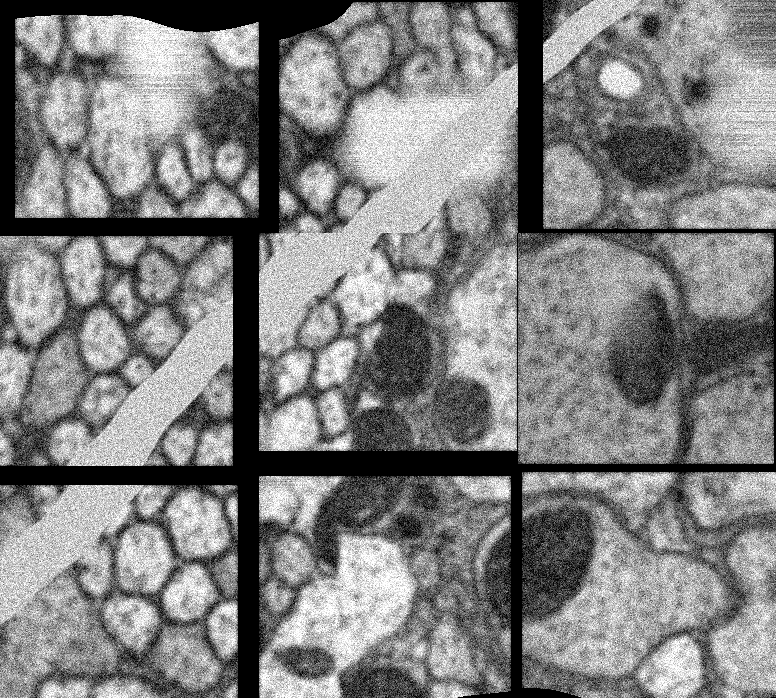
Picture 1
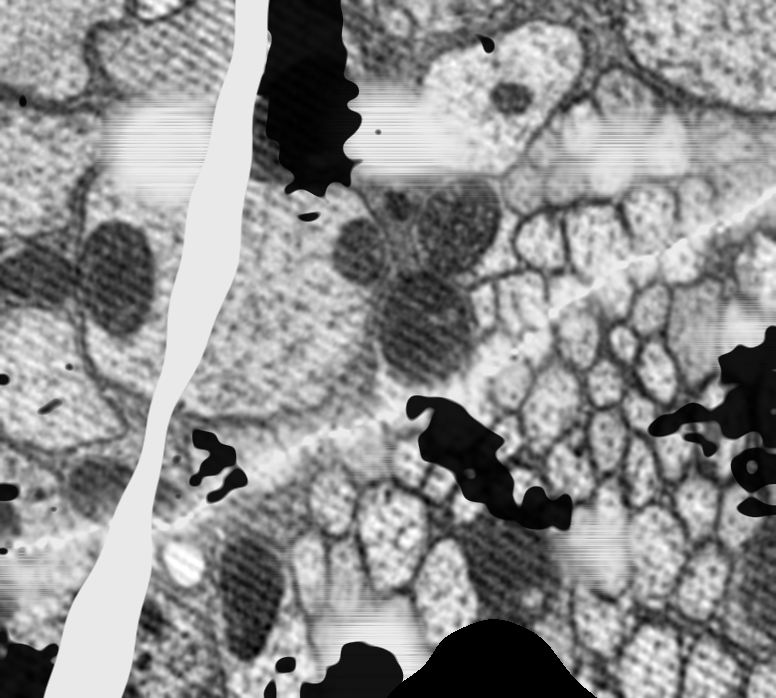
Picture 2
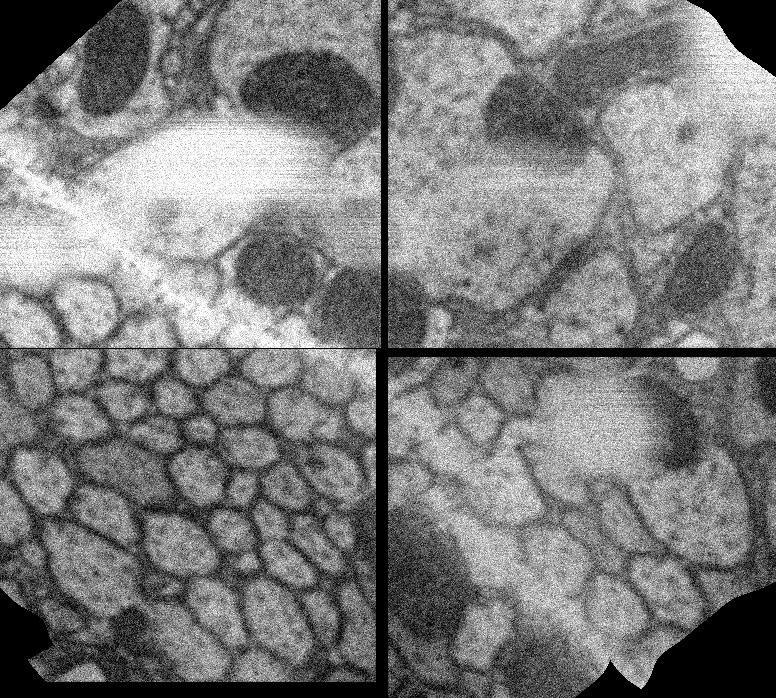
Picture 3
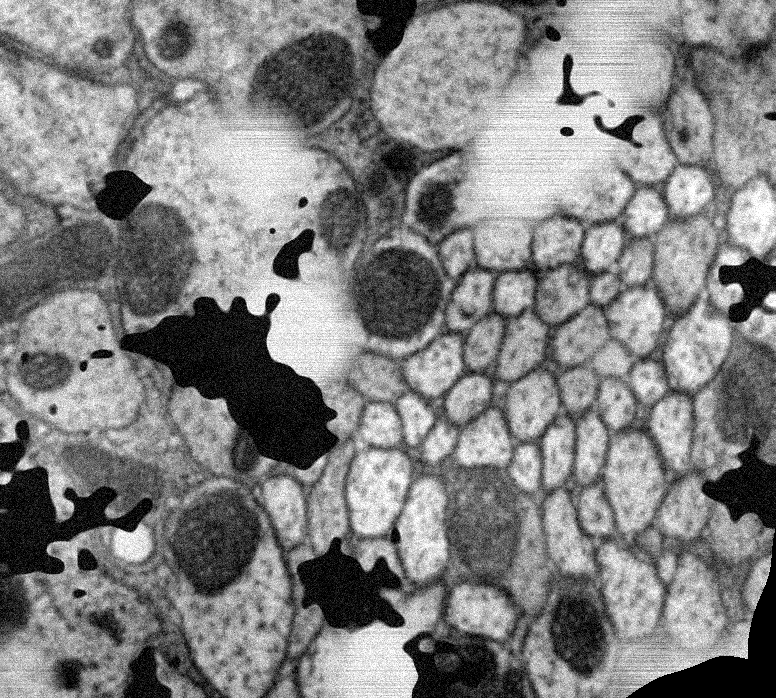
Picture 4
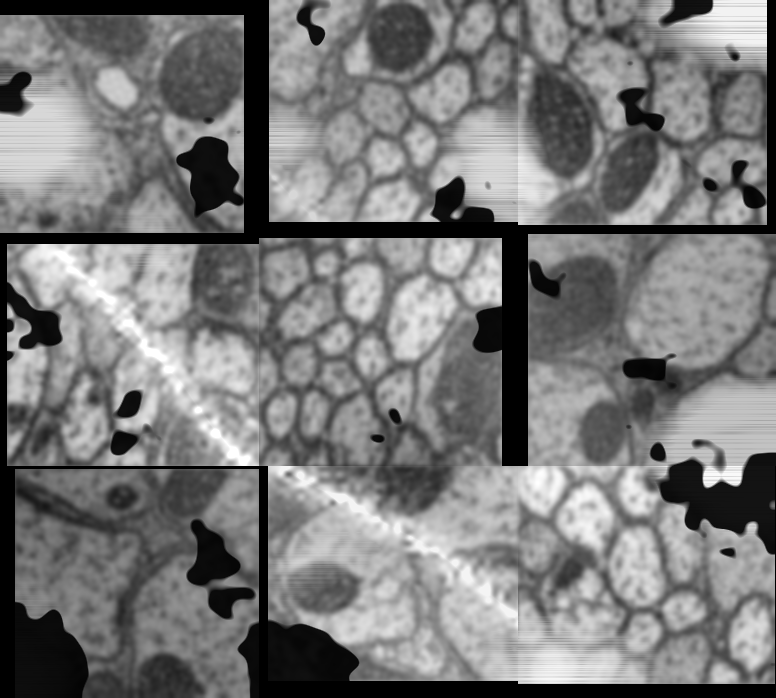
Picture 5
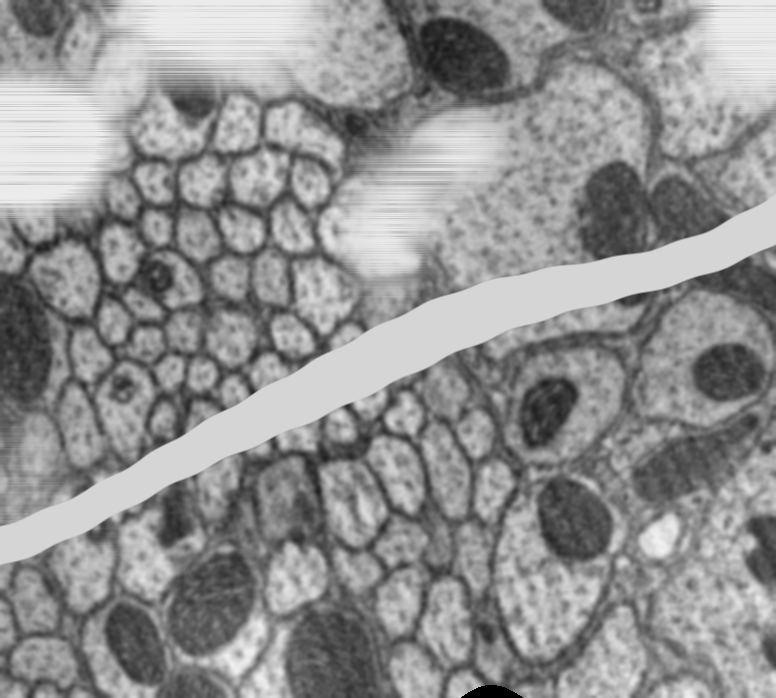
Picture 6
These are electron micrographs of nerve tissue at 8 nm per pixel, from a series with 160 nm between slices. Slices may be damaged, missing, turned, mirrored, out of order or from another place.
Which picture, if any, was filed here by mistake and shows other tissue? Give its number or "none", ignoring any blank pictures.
none

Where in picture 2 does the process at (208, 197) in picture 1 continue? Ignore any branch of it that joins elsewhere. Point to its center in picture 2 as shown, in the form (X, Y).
(568, 466)

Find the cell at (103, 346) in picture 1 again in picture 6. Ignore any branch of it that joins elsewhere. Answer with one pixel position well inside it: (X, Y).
(119, 250)

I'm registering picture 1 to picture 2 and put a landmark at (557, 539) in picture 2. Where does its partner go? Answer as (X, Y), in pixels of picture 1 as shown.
(217, 173)

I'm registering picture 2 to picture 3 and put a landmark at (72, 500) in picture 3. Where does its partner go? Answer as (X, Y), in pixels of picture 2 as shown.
(754, 276)

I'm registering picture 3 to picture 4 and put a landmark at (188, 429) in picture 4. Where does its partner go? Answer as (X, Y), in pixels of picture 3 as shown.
(616, 271)

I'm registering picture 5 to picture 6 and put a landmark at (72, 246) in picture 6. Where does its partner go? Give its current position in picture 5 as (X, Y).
(418, 255)

